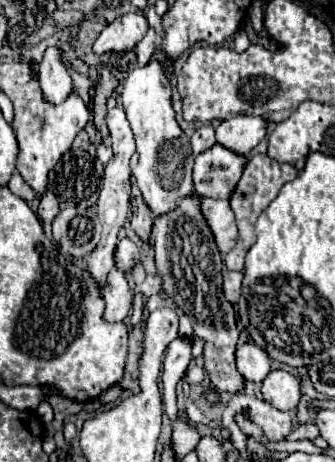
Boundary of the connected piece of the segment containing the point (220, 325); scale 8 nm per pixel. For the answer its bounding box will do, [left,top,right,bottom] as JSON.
[153,196,243,394]

